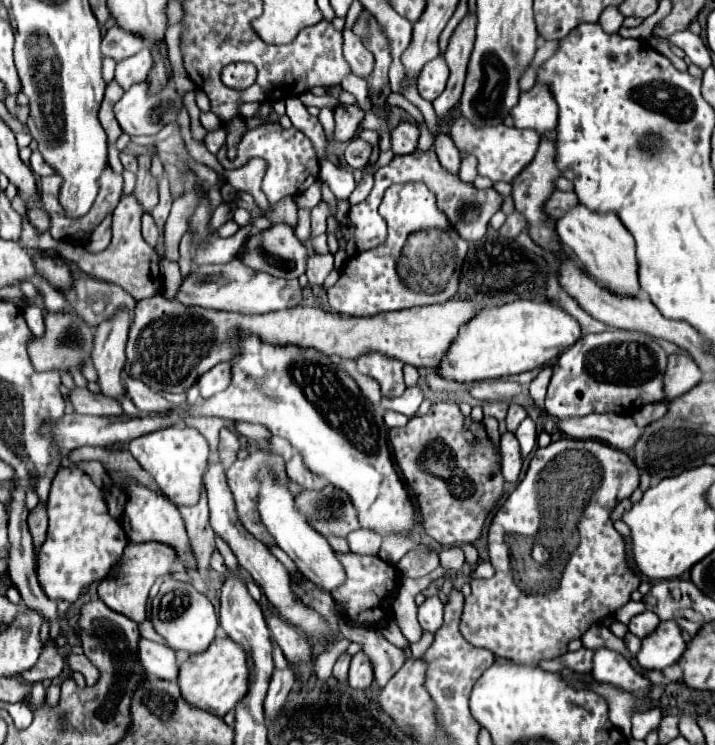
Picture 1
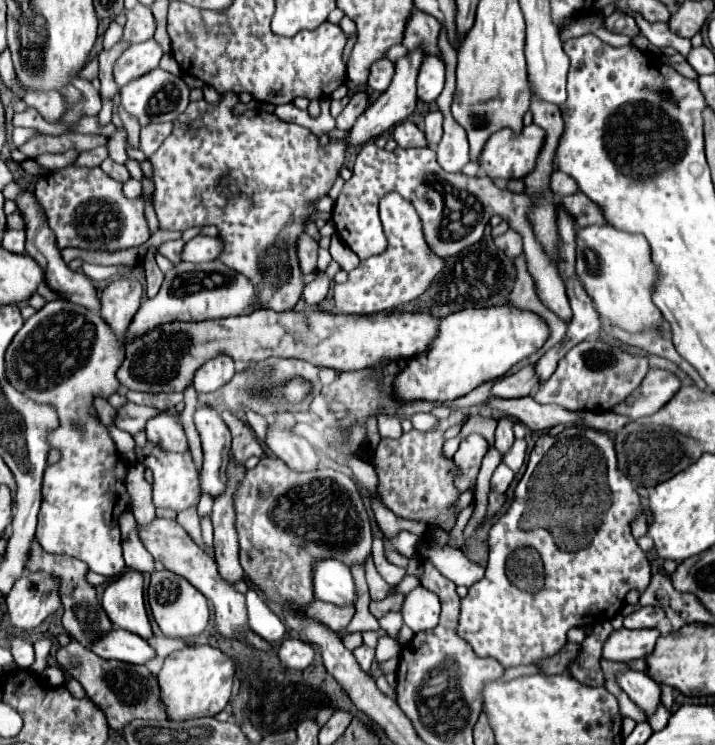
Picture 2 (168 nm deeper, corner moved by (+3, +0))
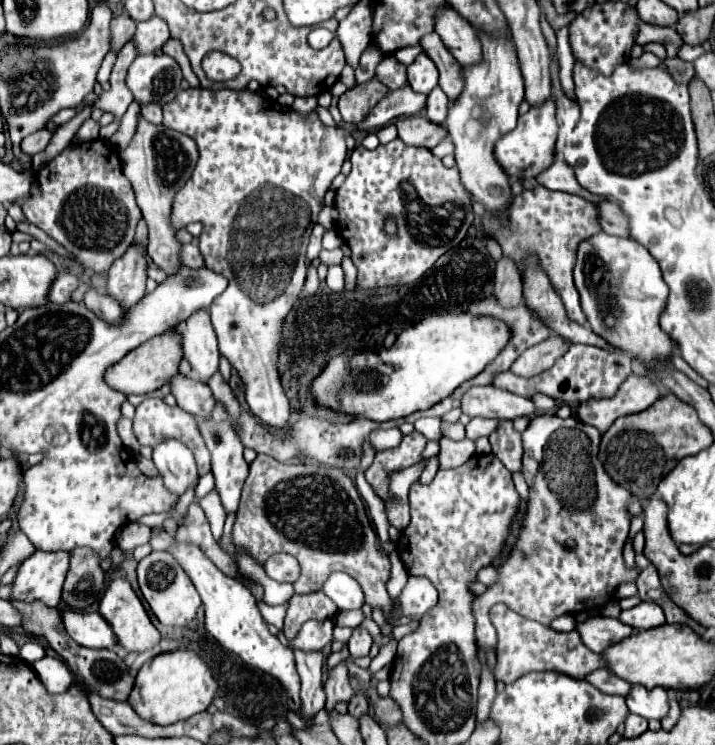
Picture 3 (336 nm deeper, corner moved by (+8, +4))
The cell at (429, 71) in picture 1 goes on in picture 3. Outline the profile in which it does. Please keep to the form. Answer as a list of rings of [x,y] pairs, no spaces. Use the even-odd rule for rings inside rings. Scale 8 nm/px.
[[[427,53],[417,55],[417,59],[407,67],[407,75],[409,75],[409,85],[417,93],[425,93],[425,95],[433,89],[433,85],[437,85],[437,79],[439,79],[437,67],[427,57]]]

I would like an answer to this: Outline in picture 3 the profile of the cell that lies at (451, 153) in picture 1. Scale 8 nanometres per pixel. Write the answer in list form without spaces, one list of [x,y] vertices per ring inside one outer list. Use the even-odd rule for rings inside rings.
[[[437,85],[429,97],[427,97],[427,117],[429,121],[433,123],[445,123],[445,117],[447,117],[447,107],[449,107],[449,99],[447,95],[441,91],[441,87]]]

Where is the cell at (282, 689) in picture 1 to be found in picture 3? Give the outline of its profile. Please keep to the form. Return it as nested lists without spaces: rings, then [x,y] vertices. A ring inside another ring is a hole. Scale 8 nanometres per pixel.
[[[331,619],[325,621],[307,621],[299,635],[289,643],[295,649],[311,651],[311,649],[323,649],[333,641],[333,627],[335,623]]]

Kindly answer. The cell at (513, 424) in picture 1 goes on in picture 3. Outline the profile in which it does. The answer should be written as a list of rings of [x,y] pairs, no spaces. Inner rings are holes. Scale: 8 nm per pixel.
[[[501,421],[489,435],[495,457],[513,473],[523,473],[523,443],[513,421]]]

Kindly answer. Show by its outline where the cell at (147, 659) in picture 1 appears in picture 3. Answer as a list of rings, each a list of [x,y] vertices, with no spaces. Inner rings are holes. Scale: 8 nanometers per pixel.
[[[61,611],[61,619],[69,637],[89,649],[111,649],[117,645],[111,627],[99,613]]]

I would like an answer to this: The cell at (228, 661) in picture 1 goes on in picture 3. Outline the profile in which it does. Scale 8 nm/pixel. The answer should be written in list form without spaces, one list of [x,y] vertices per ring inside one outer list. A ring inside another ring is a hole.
[[[177,649],[171,653],[157,655],[153,661],[145,663],[139,669],[127,703],[131,703],[135,713],[139,713],[139,717],[143,717],[145,721],[157,725],[171,725],[175,721],[189,719],[193,713],[205,711],[211,705],[215,693],[217,683],[211,677],[211,671],[203,663],[203,659],[189,649]]]

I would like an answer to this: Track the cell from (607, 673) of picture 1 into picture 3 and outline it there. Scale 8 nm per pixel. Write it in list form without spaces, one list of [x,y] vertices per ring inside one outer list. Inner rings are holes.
[[[633,685],[631,695],[627,697],[629,711],[643,717],[643,719],[657,719],[661,721],[669,713],[667,691],[663,687],[645,689],[643,685]]]

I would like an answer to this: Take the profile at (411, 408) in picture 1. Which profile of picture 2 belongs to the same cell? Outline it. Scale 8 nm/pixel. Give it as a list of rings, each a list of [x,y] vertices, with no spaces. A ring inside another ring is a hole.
[[[416,413],[416,415],[410,417],[410,421],[416,429],[430,429],[430,425],[434,425],[438,419],[432,417],[430,413]]]

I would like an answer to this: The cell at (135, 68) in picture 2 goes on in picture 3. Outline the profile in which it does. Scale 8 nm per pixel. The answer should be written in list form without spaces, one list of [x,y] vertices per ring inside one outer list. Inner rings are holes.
[[[151,17],[151,21],[141,21],[137,23],[137,33],[135,33],[135,41],[137,41],[137,49],[139,55],[145,53],[155,53],[155,49],[161,49],[161,45],[169,39],[169,27],[165,25],[165,21],[161,21],[161,17]]]

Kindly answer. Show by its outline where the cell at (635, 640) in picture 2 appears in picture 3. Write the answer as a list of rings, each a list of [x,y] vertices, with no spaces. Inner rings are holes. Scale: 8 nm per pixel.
[[[589,617],[583,623],[577,623],[575,631],[579,631],[581,641],[585,641],[589,649],[603,653],[605,647],[629,637],[635,629],[613,617]]]

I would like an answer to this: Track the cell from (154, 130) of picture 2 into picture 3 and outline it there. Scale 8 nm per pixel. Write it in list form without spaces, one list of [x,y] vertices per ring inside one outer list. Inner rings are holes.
[[[143,105],[141,113],[151,123],[161,123],[161,107],[159,105]]]

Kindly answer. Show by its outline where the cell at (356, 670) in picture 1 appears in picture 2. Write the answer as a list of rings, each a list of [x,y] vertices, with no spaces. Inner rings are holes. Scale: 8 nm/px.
[[[360,645],[358,649],[354,649],[354,657],[356,657],[360,669],[368,671],[370,665],[372,665],[372,661],[374,661],[374,649],[370,649],[366,645]]]

